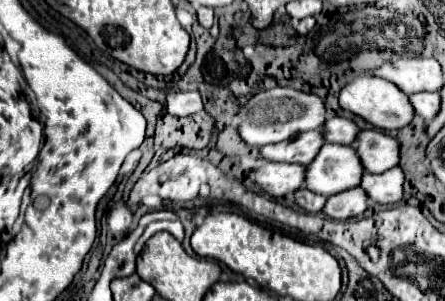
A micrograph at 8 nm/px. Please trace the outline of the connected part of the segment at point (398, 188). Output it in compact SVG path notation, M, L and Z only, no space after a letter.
M399 167L389 169L387 173L373 175L365 173L361 187L367 189L371 201L379 205L395 205L403 199L403 171Z

